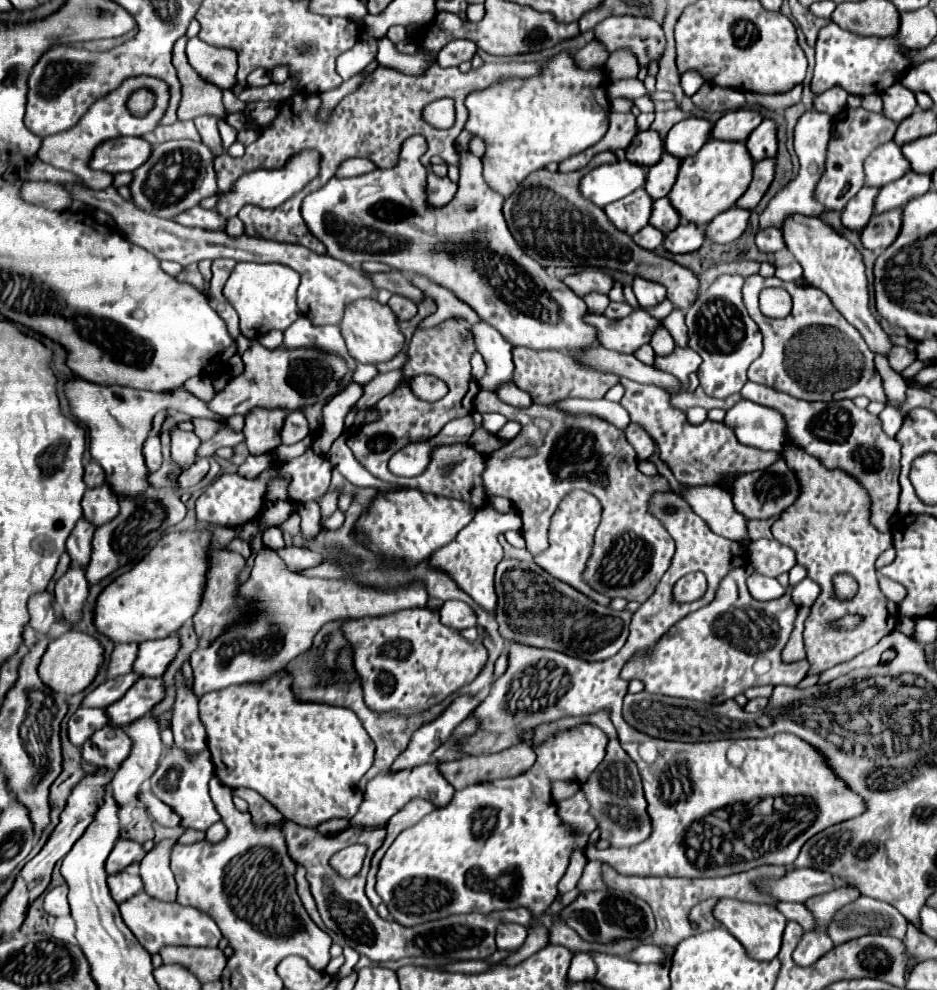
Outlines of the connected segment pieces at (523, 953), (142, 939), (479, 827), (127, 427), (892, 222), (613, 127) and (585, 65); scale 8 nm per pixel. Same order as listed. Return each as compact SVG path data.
M533 926L533 928L529 928L529 936L527 936L523 948L519 948L517 954L513 954L511 958L507 958L503 964L515 966L515 964L523 962L523 960L529 958L531 954L535 954L535 952L539 952L543 946L547 946L545 940L549 940L549 932L547 932L543 926Z
M139 892L137 896L133 896L131 900L123 902L119 906L121 916L125 920L125 924L129 926L129 930L135 934L135 938L139 940L139 944L149 952L149 954L159 954L159 950L163 946L193 946L193 948L217 948L219 940L223 938L219 926L215 924L215 920L193 908L193 906L183 906L179 902L163 902L157 898L151 898L145 892Z
M579 724L569 730L559 730L541 744L533 740L533 732L523 732L521 738L523 744L531 746L537 754L535 764L527 772L515 778L473 784L455 792L453 800L445 808L427 814L415 826L403 830L385 852L379 864L375 890L399 924L417 926L421 922L439 920L451 914L485 914L519 906L529 908L537 918L559 894L557 884L569 866L571 854L575 850L583 850L589 836L575 832L559 818L557 804L551 798L551 782L569 780L585 783L603 762L609 738L593 724Z
M75 378L73 382L65 382L67 400L71 406L73 416L87 424L89 428L89 452L93 460L97 460L105 472L105 482L109 484L111 492L117 498L137 498L141 496L149 482L149 470L145 466L143 458L143 442L147 440L151 432L151 420L159 410L175 410L185 412L195 418L209 418L217 422L227 422L227 418L211 412L205 402L201 402L197 396L187 392L185 388L175 388L165 394L149 392L149 390L135 390L135 388L121 388L121 386L99 386L83 382L81 378Z
M901 208L875 214L861 232L863 246L873 252L879 252L881 248L883 250L889 248L901 230L901 214L903 214Z
M609 112L609 128L605 132L605 136L593 144L589 150L587 150L587 156L593 158L595 154L599 152L605 152L605 150L619 150L619 148L627 148L633 140L633 136L637 134L637 124L635 124L635 116L631 112L627 114L619 114L619 112Z
M593 39L585 48L576 52L576 63L583 69L590 69L595 66L604 67L609 53L598 40Z

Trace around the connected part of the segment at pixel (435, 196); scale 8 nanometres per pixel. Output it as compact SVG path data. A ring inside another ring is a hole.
M429 174L427 176L427 198L429 198L429 204L433 204L433 206L447 204L453 198L455 192L457 192L457 184L453 184L449 178L441 178L437 174Z

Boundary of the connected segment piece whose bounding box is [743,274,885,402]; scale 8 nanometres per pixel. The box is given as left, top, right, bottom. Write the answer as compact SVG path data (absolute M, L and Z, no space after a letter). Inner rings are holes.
M759 274L749 276L743 286L743 300L749 310L749 316L759 324L761 334L763 334L763 354L751 364L749 368L749 380L757 384L765 384L769 388L777 388L781 392L789 392L789 396L803 398L803 400L821 400L821 402L831 402L831 400L843 400L843 398L855 398L855 396L867 396L869 400L885 402L885 394L881 388L881 376L875 372L873 366L873 352L865 344L863 336L853 328L833 304L829 304L829 296L821 292L819 288L813 286L797 286L791 284L793 292L793 310L791 316L783 320L771 320L765 318L759 310L759 292L769 286L779 286L785 284L777 278L761 278Z

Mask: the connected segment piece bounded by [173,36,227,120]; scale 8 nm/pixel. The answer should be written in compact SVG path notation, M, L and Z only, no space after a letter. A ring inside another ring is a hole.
M187 36L183 40L177 40L173 48L173 66L177 70L177 78L181 82L181 102L177 108L179 120L195 120L197 116L215 116L223 120L225 106L223 106L223 92L211 84L205 82L187 62L185 56L185 44Z

